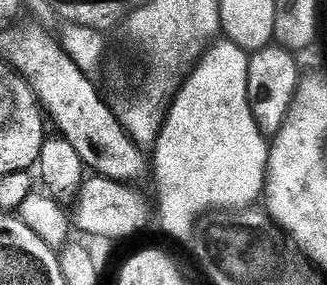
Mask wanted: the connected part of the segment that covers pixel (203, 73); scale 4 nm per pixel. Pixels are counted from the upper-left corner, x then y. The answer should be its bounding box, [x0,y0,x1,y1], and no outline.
[154,39,269,241]

